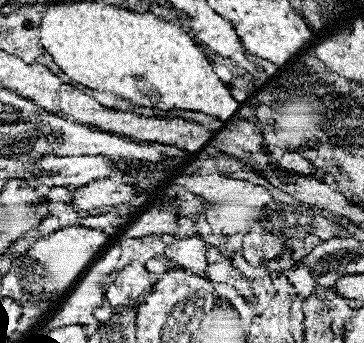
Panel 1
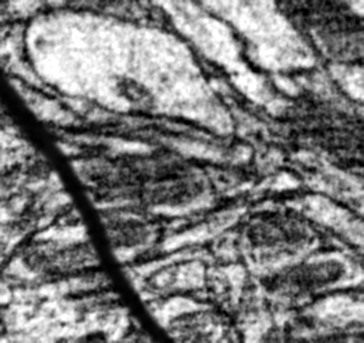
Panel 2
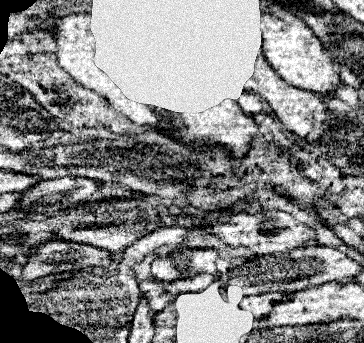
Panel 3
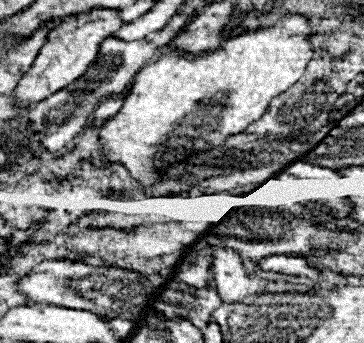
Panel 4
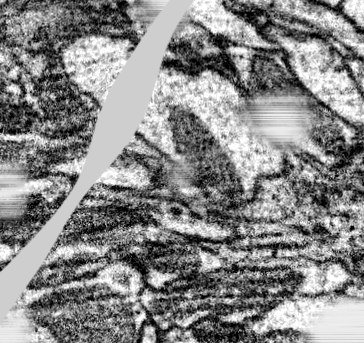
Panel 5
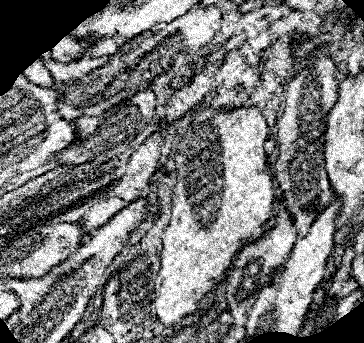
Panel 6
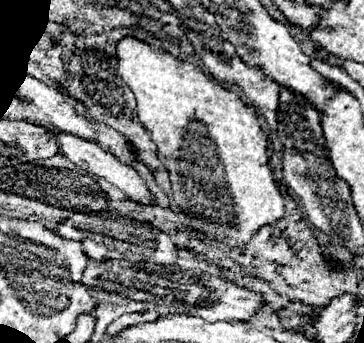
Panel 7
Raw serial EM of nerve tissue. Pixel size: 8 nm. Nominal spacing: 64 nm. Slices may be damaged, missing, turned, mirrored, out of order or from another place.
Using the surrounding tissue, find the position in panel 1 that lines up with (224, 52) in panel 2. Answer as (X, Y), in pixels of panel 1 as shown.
(238, 52)

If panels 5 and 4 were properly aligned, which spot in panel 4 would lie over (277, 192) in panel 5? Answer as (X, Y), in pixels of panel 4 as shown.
(101, 185)

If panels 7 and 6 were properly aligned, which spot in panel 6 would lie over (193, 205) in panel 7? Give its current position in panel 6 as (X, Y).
(185, 142)

